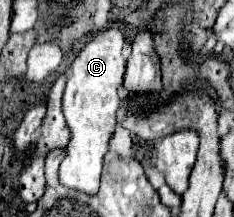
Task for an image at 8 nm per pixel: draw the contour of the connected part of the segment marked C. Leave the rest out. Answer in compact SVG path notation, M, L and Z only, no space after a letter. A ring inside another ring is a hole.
M116 23L96 31L76 55L62 97L62 111L72 131L72 139L66 147L68 155L60 165L60 183L88 195L98 193L104 155L108 151L108 141L116 127L116 111L120 107L118 89L122 85L126 69L126 59L122 55L124 41L126 37Z

